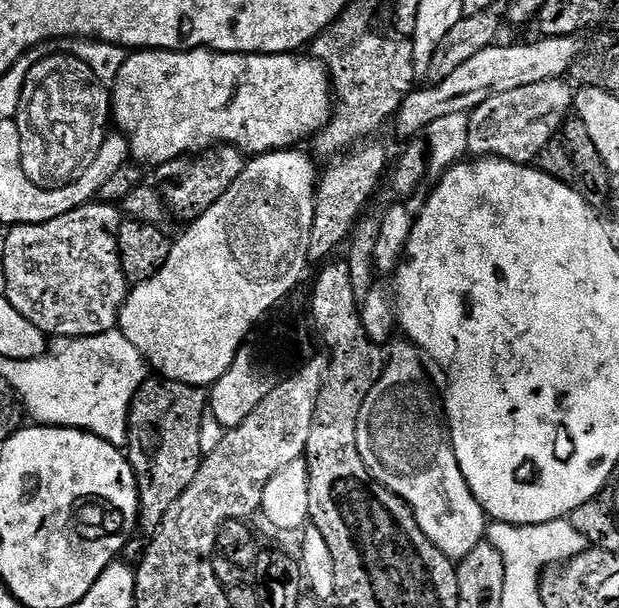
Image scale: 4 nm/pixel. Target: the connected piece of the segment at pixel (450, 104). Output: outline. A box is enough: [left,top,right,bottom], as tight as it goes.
[395,36,579,138]

